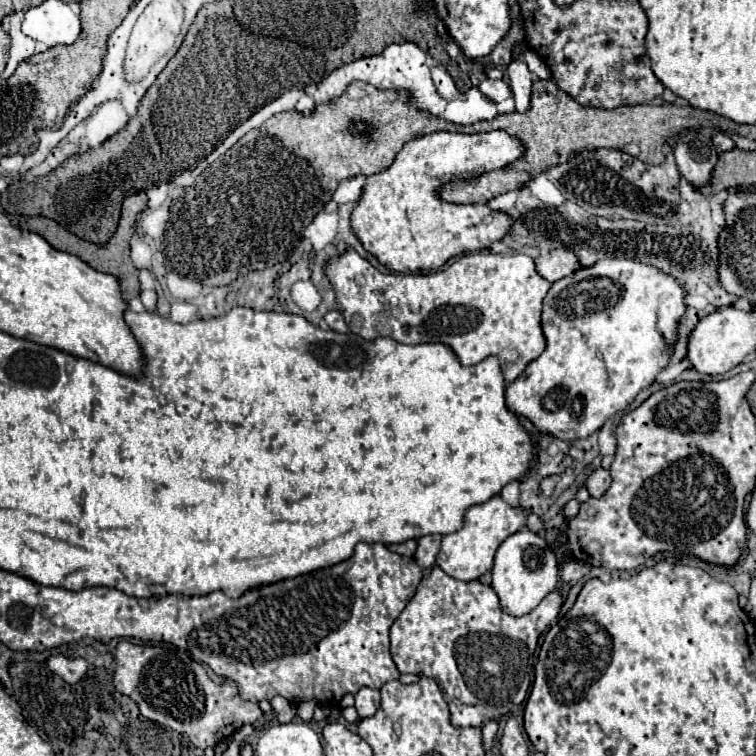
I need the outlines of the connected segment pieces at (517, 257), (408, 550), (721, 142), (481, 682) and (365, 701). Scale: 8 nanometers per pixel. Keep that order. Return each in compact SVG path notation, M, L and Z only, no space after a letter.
M355 251L333 259L327 265L327 277L337 291L337 301L343 309L343 317L349 329L363 339L391 337L399 343L445 343L449 345L463 365L479 363L489 355L497 355L505 375L505 383L513 383L519 373L535 361L547 347L541 309L543 299L551 287L547 279L537 273L533 257L525 253L469 253L455 259L449 267L435 273L417 275L393 275L379 273L369 261L361 259Z
M409 539L409 541L405 541L405 543L391 545L389 549L391 549L391 551L395 551L395 553L399 553L399 555L413 557L413 555L415 555L415 549L417 549L417 541L415 541L415 539Z
M723 133L713 135L713 145L715 145L715 149L717 149L719 153L721 153L721 151L731 151L731 149L735 149L733 139L727 137L727 135L723 135Z
M433 567L429 577L423 577L415 595L395 619L391 627L391 655L401 673L415 673L433 677L447 697L451 711L451 725L457 729L477 727L481 729L487 721L499 721L515 705L521 705L529 693L535 677L533 653L541 633L559 615L561 595L549 593L531 613L513 617L499 607L499 597L493 587L481 585L479 581L455 581L439 567Z
M361 689L355 695L355 709L359 713L359 719L373 717L375 711L379 709L379 691L375 691L375 689Z

